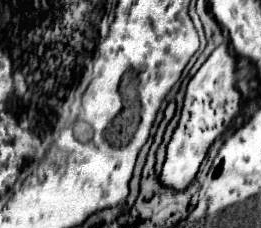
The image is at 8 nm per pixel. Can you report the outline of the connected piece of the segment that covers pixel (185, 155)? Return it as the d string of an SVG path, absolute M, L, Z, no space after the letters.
M221 44L219 48L213 50L207 62L197 70L197 74L189 80L181 120L167 146L167 160L161 172L161 182L165 186L175 188L175 190L187 188L187 184L195 178L199 164L207 156L207 150L213 144L213 140L221 136L227 130L229 122L239 114L241 94L237 92L235 82L237 82L235 80L235 58L229 54L229 46Z

